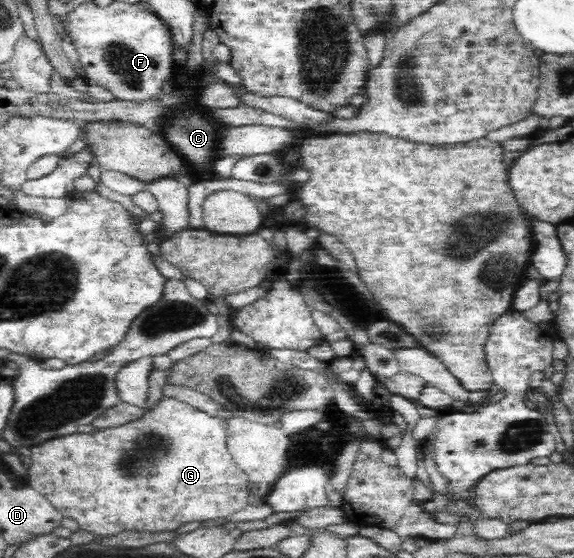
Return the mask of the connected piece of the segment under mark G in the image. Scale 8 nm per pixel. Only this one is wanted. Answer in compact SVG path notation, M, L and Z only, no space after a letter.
M163 396L159 398L153 406L145 406L144 411L134 419L125 421L120 425L96 428L90 433L73 433L65 436L53 438L51 440L30 446L31 456L27 459L27 482L35 487L44 497L47 497L63 516L69 516L77 521L79 528L93 534L115 535L122 531L148 531L173 530L187 522L202 522L204 520L217 520L217 518L228 518L233 514L247 508L252 502L253 493L251 492L251 481L247 478L247 473L237 466L233 455L227 447L227 436L229 436L229 422L210 415L205 411L179 399L175 396Z

